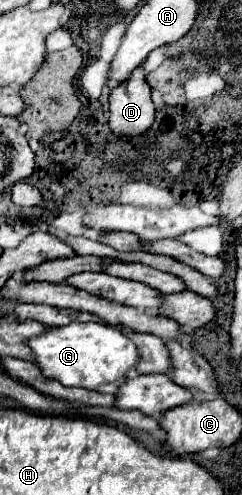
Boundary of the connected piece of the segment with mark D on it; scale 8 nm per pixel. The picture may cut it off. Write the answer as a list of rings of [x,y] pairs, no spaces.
[[[140,65],[110,93],[110,127],[120,137],[134,137],[144,133],[152,121],[154,103],[150,101],[150,85]]]

